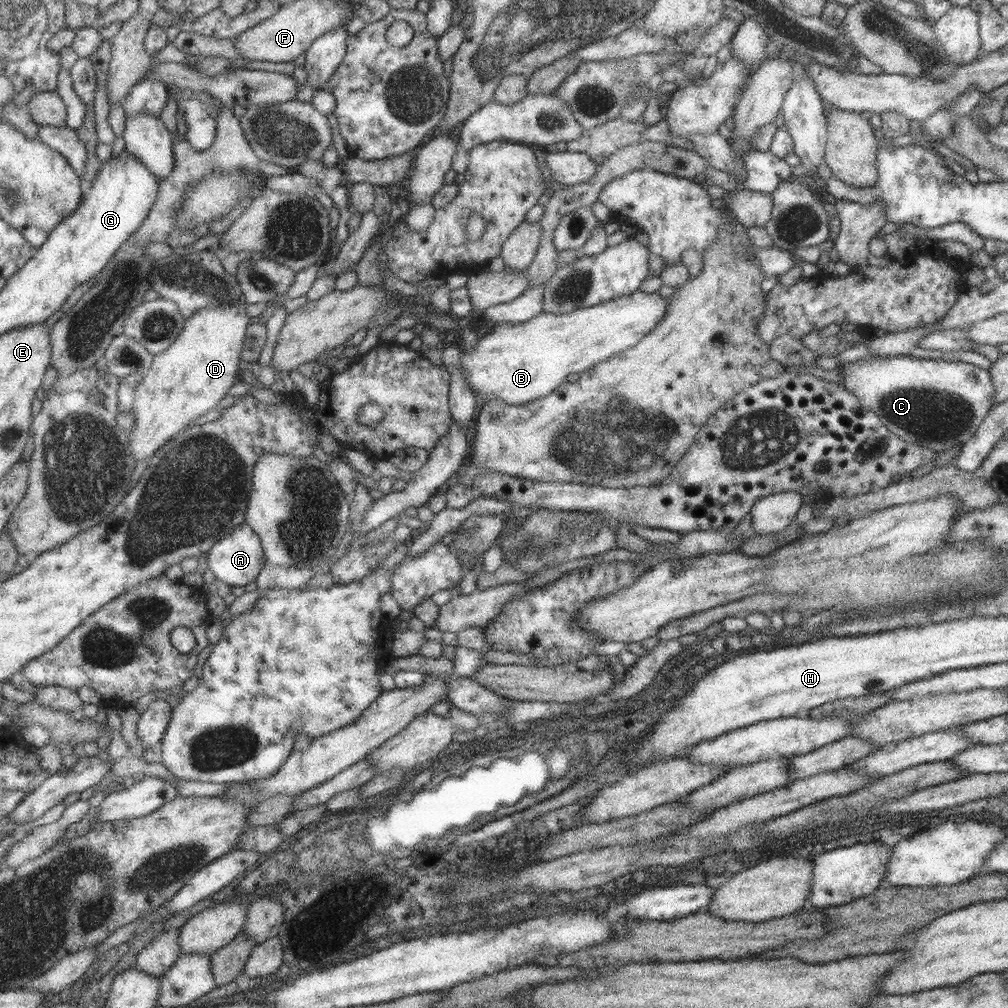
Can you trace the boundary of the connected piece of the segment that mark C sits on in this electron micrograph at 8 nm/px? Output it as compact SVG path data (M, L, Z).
M909 355L897 357L863 358L840 368L839 375L843 379L841 386L849 391L861 408L871 411L883 422L883 427L897 438L918 444L929 450L941 451L967 442L975 430L981 425L985 415L992 408L990 398L993 397L993 384L989 371L967 362L945 362L945 360L923 360Z

